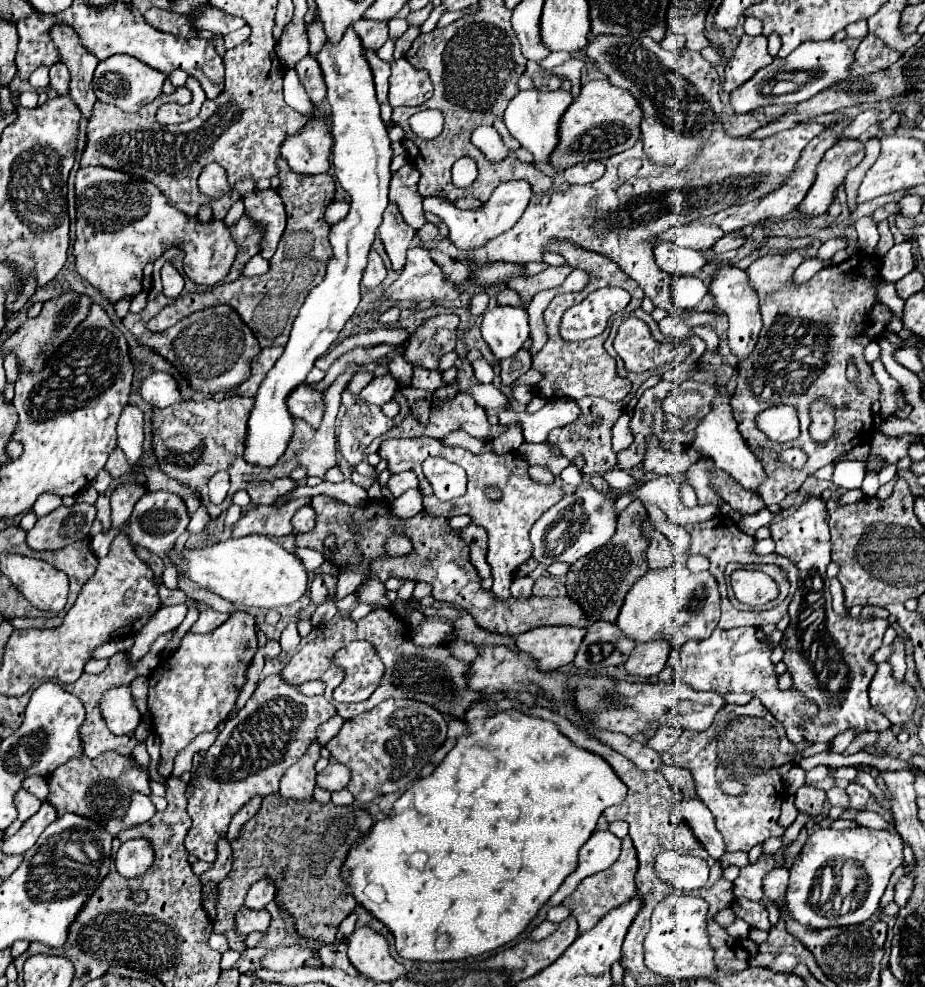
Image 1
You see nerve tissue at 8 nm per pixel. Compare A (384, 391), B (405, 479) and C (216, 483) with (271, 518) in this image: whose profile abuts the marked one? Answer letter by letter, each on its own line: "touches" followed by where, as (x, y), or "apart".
A: apart
B: apart
C: apart

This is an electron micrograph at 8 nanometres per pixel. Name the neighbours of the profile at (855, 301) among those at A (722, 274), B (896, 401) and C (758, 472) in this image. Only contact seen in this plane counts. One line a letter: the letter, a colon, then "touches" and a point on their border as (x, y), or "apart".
A: touches (759, 311)
B: touches (880, 388)
C: touches (737, 424)

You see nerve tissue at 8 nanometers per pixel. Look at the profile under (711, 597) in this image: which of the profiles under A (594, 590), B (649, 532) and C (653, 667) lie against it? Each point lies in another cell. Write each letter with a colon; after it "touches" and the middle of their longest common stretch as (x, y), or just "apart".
A: touches (627, 592)
B: touches (660, 567)
C: touches (657, 638)

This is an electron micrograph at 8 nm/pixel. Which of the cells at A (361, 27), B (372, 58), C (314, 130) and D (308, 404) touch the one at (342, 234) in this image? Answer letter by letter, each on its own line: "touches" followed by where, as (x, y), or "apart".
A: touches (358, 36)
B: touches (375, 86)
C: touches (332, 145)
D: touches (288, 395)

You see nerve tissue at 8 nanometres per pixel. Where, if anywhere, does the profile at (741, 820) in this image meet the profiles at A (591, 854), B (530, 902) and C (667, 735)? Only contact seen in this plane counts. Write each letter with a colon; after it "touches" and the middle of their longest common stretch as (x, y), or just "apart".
A: apart
B: apart
C: touches (674, 743)

